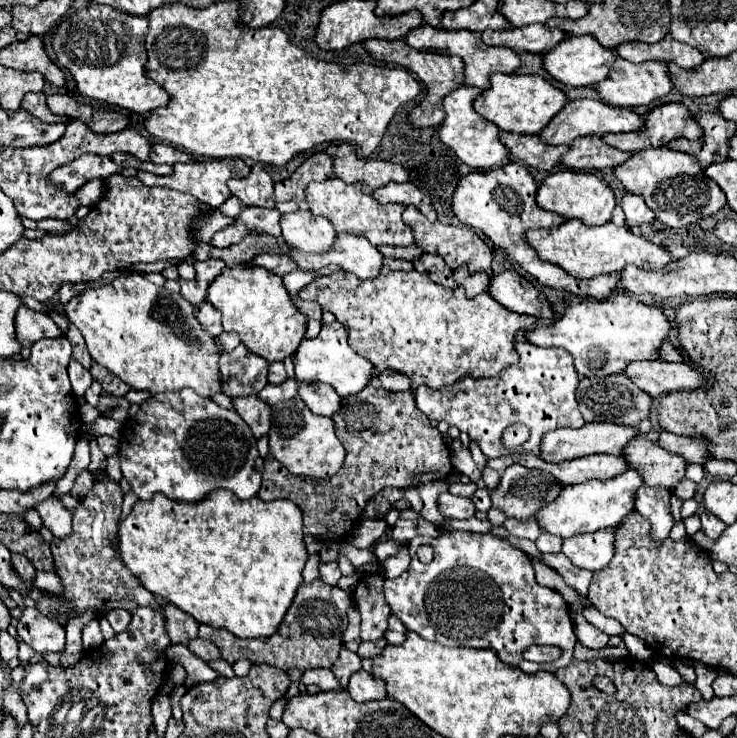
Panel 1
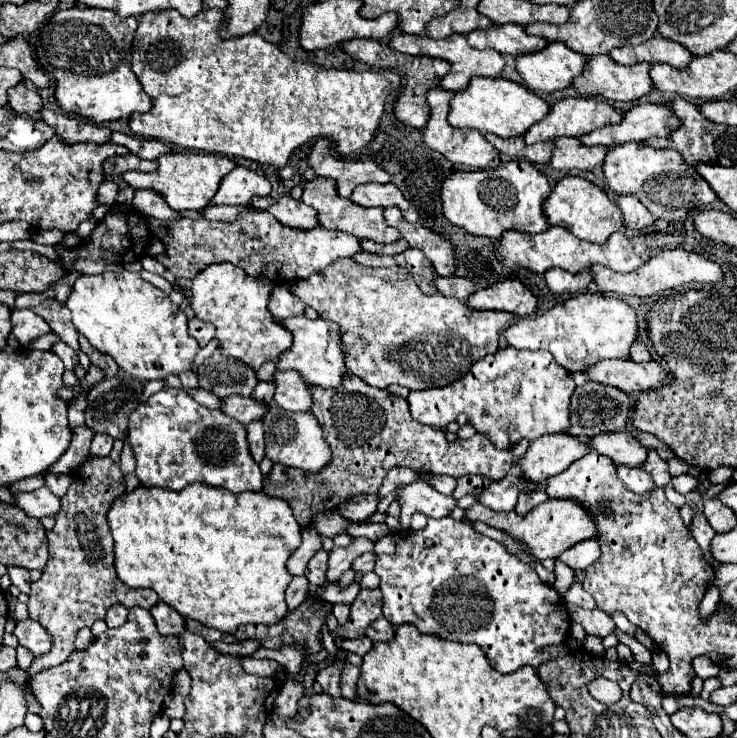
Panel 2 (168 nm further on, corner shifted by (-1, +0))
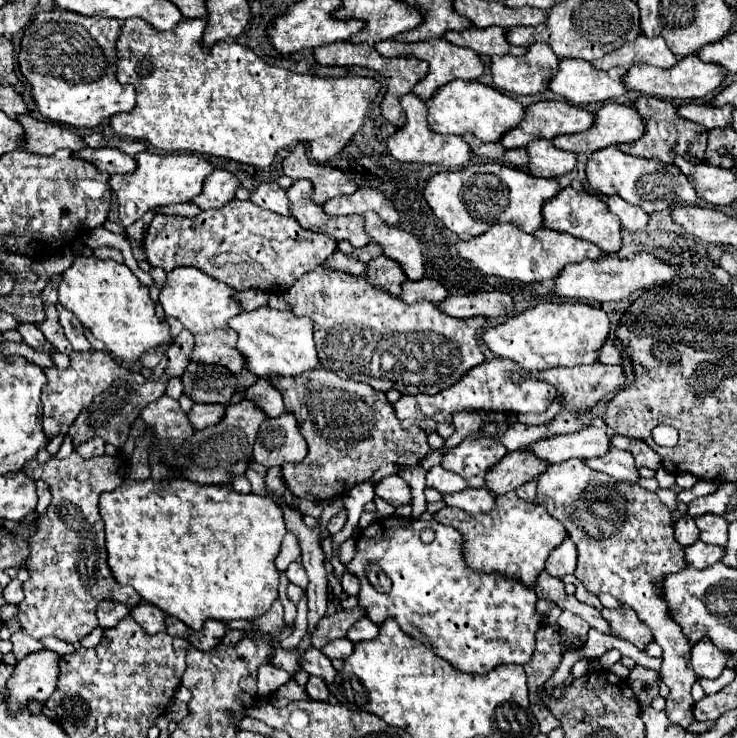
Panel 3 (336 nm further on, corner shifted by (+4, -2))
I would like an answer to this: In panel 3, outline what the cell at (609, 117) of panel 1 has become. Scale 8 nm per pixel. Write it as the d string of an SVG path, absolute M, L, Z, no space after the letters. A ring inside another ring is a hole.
M540 101L526 107L524 121L510 129L500 143L506 149L518 149L540 137L554 139L558 135L582 133L590 129L592 123L594 113L586 109L574 107L566 101Z

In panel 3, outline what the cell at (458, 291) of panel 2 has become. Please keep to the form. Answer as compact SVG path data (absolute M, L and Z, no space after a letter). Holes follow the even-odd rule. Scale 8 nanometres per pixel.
M420 279L420 281L406 281L404 283L404 293L400 299L414 303L416 299L426 299L432 303L442 303L444 297L448 297L448 289L434 281L434 279Z

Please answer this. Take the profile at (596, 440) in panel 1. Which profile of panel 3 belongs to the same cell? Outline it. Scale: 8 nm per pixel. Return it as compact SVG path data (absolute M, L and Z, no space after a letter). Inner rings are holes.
M528 449L510 451L506 453L504 461L500 461L500 465L488 471L486 487L492 489L492 493L496 495L504 495L508 491L518 489L526 481L538 479L540 473L544 473L546 469L548 469L548 461L536 457L532 451Z

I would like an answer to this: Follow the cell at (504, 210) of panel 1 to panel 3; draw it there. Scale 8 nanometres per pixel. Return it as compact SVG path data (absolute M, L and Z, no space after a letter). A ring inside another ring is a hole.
M478 163L470 165L460 171L442 171L436 173L428 179L424 187L424 199L432 207L434 215L444 221L444 225L460 235L462 239L472 239L482 233L486 233L494 223L512 223L520 227L526 233L534 233L542 225L542 205L546 199L554 197L560 191L556 179L544 179L544 177L534 177L526 171L520 171L516 167L508 167L504 163Z

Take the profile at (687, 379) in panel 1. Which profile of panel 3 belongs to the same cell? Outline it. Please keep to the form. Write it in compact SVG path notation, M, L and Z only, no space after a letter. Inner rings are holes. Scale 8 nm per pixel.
M604 363L546 369L546 371L538 371L538 375L534 375L534 377L542 377L544 381L552 383L560 393L564 393L564 407L572 409L572 411L590 409L600 399L604 399L606 395L614 395L616 391L620 391L628 383L628 377L626 377L622 365L604 365Z

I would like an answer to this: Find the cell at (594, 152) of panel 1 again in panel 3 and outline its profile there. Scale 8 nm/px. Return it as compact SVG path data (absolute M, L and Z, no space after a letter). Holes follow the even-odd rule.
M536 139L528 145L530 173L536 177L560 177L572 171L578 163L578 155L572 151L556 149L550 139Z

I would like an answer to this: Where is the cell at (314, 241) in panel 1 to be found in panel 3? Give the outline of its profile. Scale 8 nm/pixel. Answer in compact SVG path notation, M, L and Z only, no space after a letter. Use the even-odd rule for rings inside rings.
M264 183L250 195L252 203L258 203L262 209L274 211L278 215L292 215L290 211L290 199L286 191L278 183Z

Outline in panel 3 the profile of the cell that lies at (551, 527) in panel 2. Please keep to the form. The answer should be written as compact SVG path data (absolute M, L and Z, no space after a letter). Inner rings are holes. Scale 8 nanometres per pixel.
M516 493L500 495L496 501L498 503L492 513L480 515L468 515L456 507L444 507L436 513L436 521L452 525L460 533L464 533L464 555L472 569L480 569L486 573L508 573L518 577L520 581L526 581L526 585L534 585L548 555L568 537L568 533L564 525L554 519L542 505L522 501L516 497Z

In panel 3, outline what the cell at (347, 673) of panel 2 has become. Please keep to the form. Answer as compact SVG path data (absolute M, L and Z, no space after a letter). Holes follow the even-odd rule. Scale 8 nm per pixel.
M314 647L308 649L308 653L304 653L304 657L300 659L300 665L308 675L322 677L328 685L334 685L338 671L334 669L332 661L320 649L314 649Z

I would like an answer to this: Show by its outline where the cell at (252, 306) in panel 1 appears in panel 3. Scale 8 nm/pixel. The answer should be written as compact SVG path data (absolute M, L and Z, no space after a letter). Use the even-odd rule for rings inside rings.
M176 267L166 277L166 283L160 291L160 303L166 315L176 317L178 321L182 321L184 329L194 333L192 361L224 365L232 373L240 375L246 367L244 365L246 357L242 357L242 353L236 349L238 333L228 325L228 319L240 315L244 309L240 307L240 301L234 299L234 295L236 295L236 289L230 289L230 285L224 285L222 281L206 275L200 269Z

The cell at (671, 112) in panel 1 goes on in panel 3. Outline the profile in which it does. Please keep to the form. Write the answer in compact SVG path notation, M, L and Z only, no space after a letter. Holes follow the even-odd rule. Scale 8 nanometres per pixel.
M606 103L594 117L594 125L592 129L584 131L584 133L576 133L576 135L560 135L554 139L554 145L564 149L564 151L574 151L574 153L586 153L586 149L590 151L598 151L598 149L604 149L608 145L622 145L622 143L634 143L638 141L640 137L644 135L644 117L640 117L638 109L636 107L626 107L626 105L616 105L616 103Z

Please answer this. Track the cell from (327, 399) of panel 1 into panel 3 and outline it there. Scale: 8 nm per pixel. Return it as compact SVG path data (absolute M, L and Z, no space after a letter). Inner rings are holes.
M260 377L246 391L246 399L252 399L260 409L264 409L264 413L268 417L280 417L286 413L284 399L282 399L280 391L272 385L272 381L268 381L268 377Z

